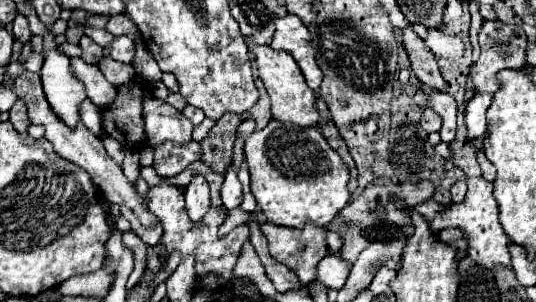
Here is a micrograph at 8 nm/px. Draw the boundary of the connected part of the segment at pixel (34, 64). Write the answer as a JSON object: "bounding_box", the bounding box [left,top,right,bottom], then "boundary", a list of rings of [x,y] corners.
{"bounding_box":[20,42,44,73],"boundary":[[[27,42],[22,47],[22,55],[20,55],[20,61],[24,61],[24,67],[26,67],[26,70],[36,73],[41,70],[44,58],[40,53],[32,53],[30,43]]]}

